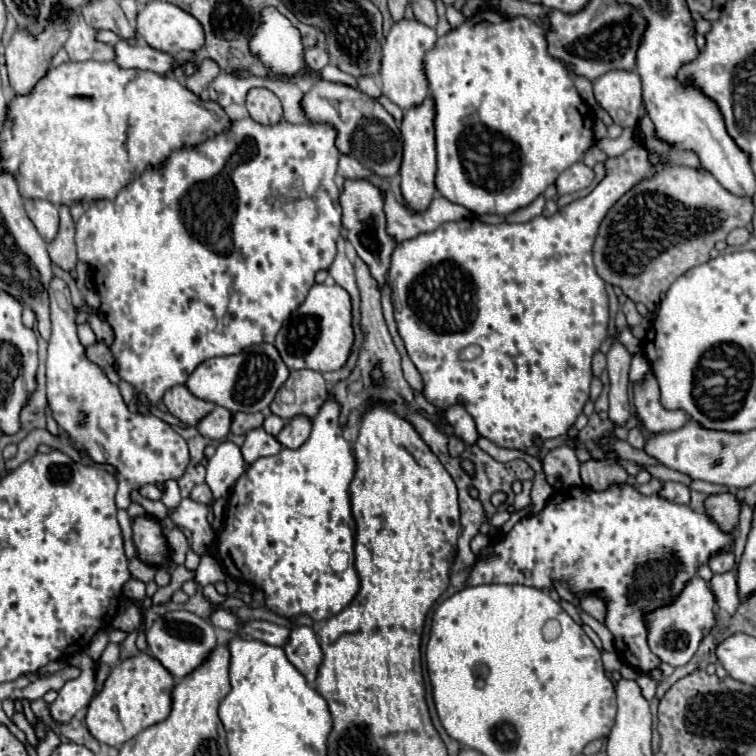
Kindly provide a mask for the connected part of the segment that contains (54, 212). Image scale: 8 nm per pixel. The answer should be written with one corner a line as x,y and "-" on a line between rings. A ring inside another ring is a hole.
25,200
25,210
29,220
35,224
37,232
45,242
55,240
59,232
59,210
47,200

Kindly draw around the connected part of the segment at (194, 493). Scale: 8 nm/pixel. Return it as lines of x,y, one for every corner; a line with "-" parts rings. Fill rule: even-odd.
207,484
195,486
195,488
191,490
191,496
189,496
189,498
195,500
195,502
203,502
203,504
211,504
211,502
213,502
213,496
211,496
211,490
209,490

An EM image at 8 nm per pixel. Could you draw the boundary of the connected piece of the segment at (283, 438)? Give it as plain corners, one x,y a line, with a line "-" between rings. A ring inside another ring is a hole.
295,416
293,420
289,420
285,424
285,428
277,434
277,440
283,448
299,448
307,442
309,438
309,432
311,432
311,420
305,418
305,416

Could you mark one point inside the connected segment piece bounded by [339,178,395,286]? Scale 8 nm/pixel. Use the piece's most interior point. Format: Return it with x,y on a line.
362,203

